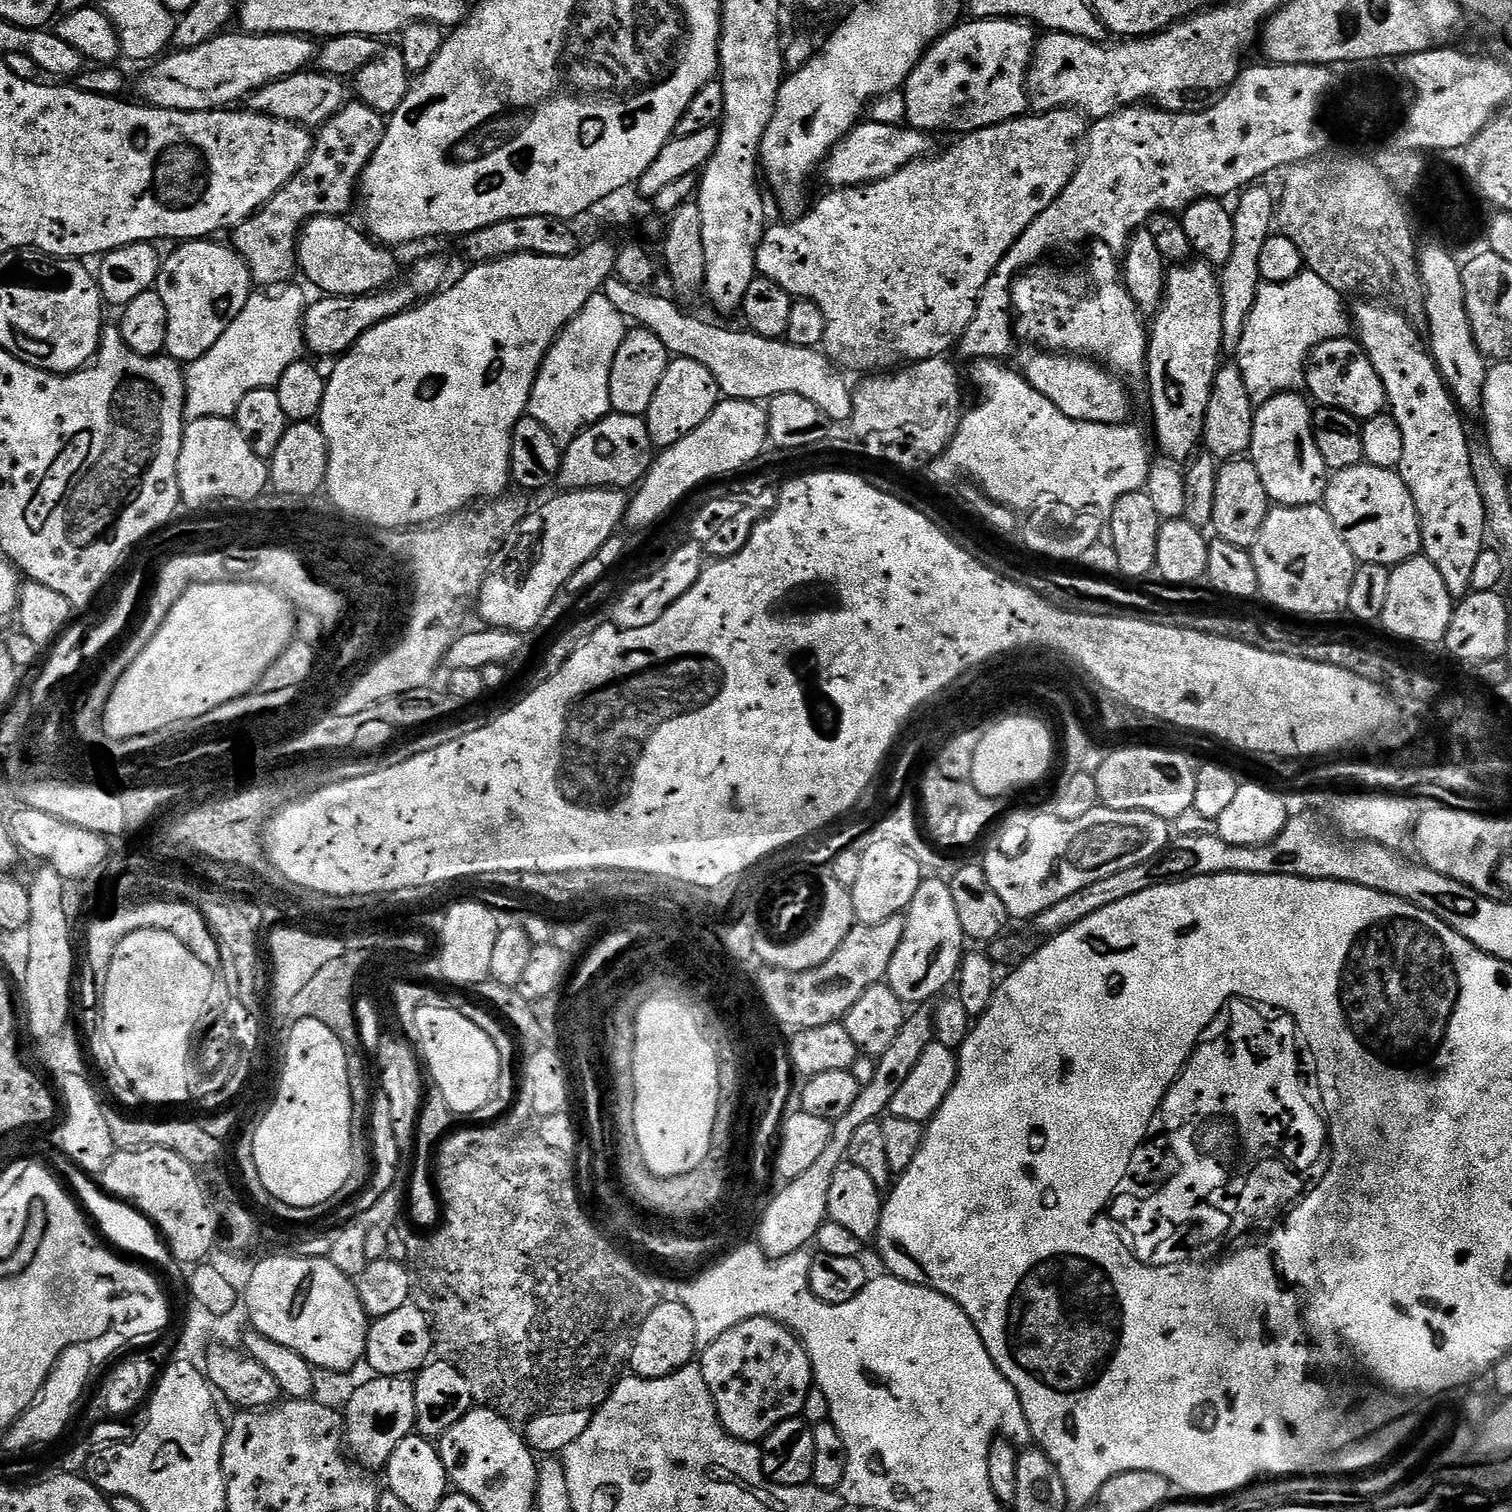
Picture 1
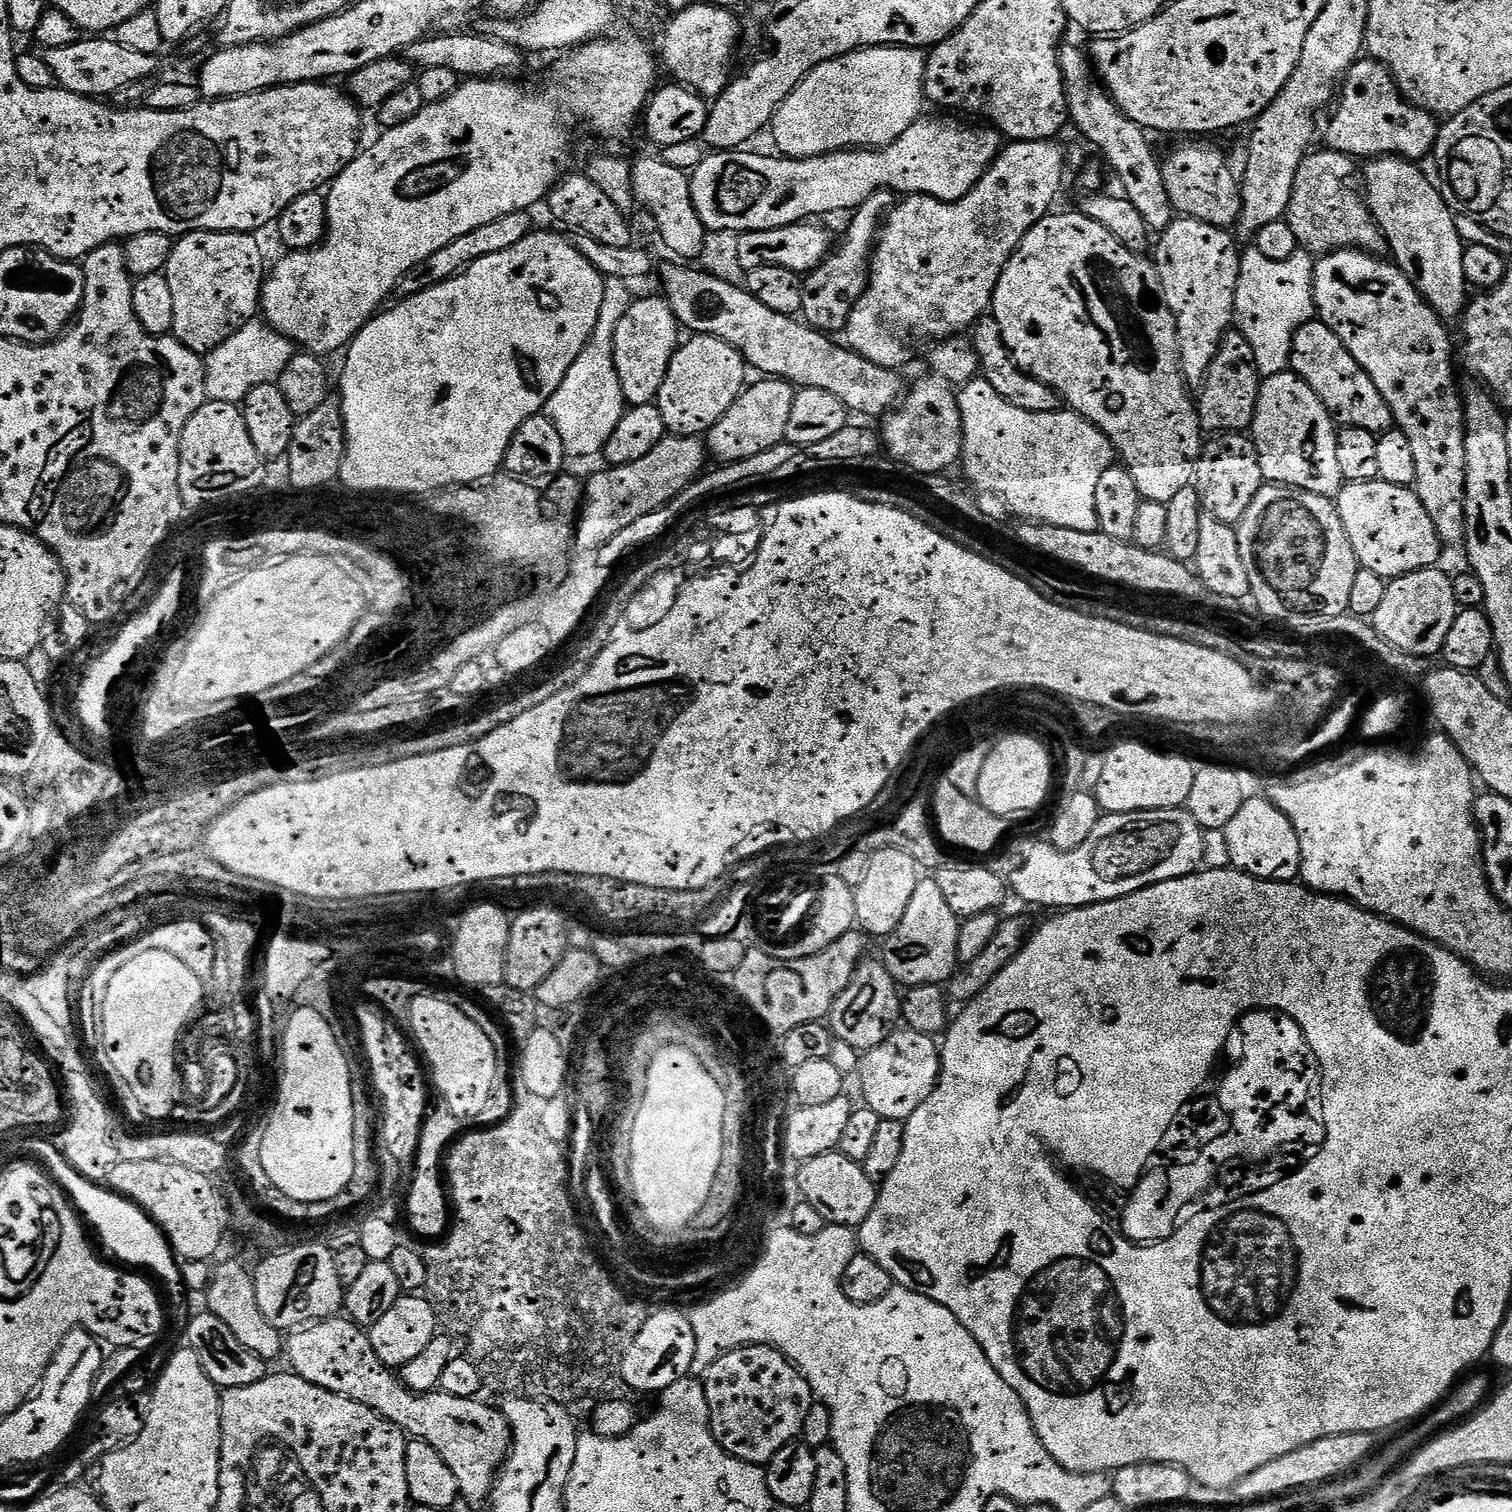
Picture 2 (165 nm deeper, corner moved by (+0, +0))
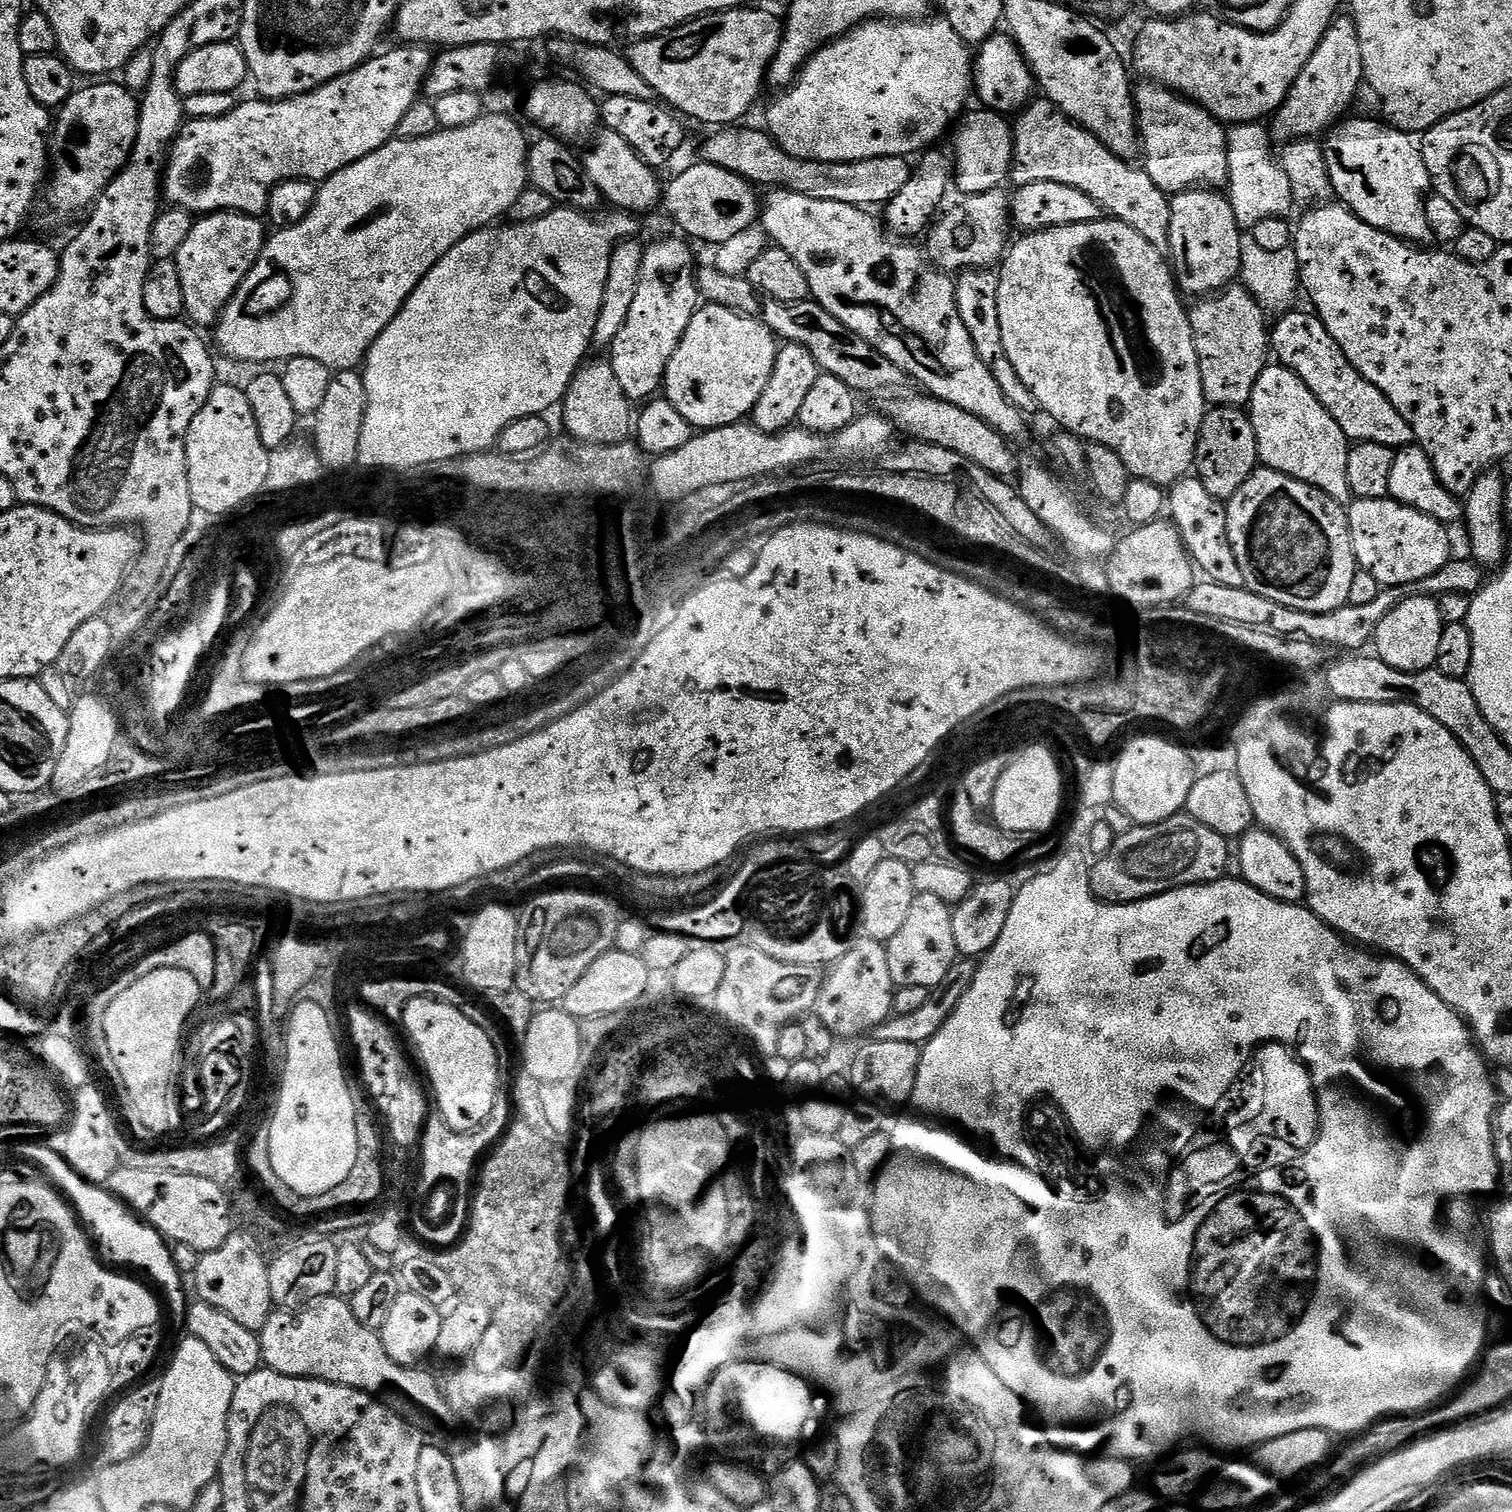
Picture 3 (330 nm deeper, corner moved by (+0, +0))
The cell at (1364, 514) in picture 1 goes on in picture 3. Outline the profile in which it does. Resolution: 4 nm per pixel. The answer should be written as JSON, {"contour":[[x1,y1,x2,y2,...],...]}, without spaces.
{"contour":[[1353,499,1347,505,1350,542,1354,546,1359,571,1374,574,1381,586,1403,588,1414,586,1422,578,1430,578,1446,562,1453,559,1449,529,1434,518,1405,504,1383,500]]}

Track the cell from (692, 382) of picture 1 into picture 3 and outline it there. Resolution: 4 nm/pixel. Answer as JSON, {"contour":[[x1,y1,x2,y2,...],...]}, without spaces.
{"contour":[[705,303,703,306,697,307,696,312,690,318,690,326,686,326,686,334,682,334,682,342,678,346,678,350,674,350,674,358,670,358,670,366,666,366,666,374,662,385,663,395,674,406,674,410,678,410,678,414,682,414,682,418,686,418,686,422,692,424,693,429,707,430,721,428,727,424,739,424,751,413,752,408,762,394,762,390,766,390,766,382,770,382,770,374,774,374,777,351,777,336,760,318,744,315,734,309,728,309,726,306]]}

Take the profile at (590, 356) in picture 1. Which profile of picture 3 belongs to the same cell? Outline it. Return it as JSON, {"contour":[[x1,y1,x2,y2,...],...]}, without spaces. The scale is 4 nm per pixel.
{"contour":[[607,359,585,363,568,387,568,393,562,401,564,408,564,428,573,440,580,440,584,444,623,444,629,439,634,428,634,408,628,396,622,394,622,386,618,386,618,378,614,378,614,370]]}

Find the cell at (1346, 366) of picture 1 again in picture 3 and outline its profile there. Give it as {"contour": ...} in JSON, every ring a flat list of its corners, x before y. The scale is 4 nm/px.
{"contour":[[1288,310,1279,317,1277,324,1270,328,1270,348,1281,365,1289,368,1322,402,1322,406,1338,422,1338,426,1344,431,1344,435,1352,442,1378,442,1378,446,1390,446,1393,450,1399,450,1415,441,1416,435,1394,410,1390,398,1378,390,1369,382,1359,370,1342,354,1338,342,1330,338,1326,326,1320,321,1319,316,1308,312,1296,312]]}

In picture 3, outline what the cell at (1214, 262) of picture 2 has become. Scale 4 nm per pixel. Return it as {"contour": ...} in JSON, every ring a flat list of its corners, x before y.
{"contour":[[1197,186,1175,193,1170,203,1166,252,1177,289,1184,294,1189,292,1192,298,1207,298,1229,287,1240,275,1242,229,1235,220,1227,195,1220,190]]}

